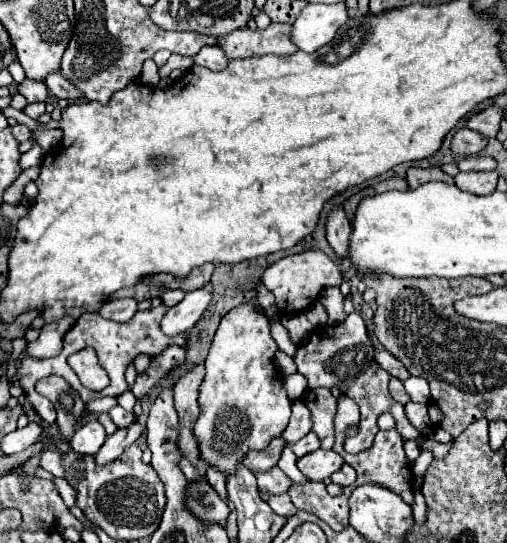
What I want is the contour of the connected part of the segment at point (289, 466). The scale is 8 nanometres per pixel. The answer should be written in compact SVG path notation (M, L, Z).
M285 445L285 449L283 449L283 453L281 453L281 459L279 459L279 469L291 479L291 481L295 481L295 483L305 483L307 479L303 477L303 473L297 469L297 465L295 465L295 453L291 451L291 447L289 445Z

